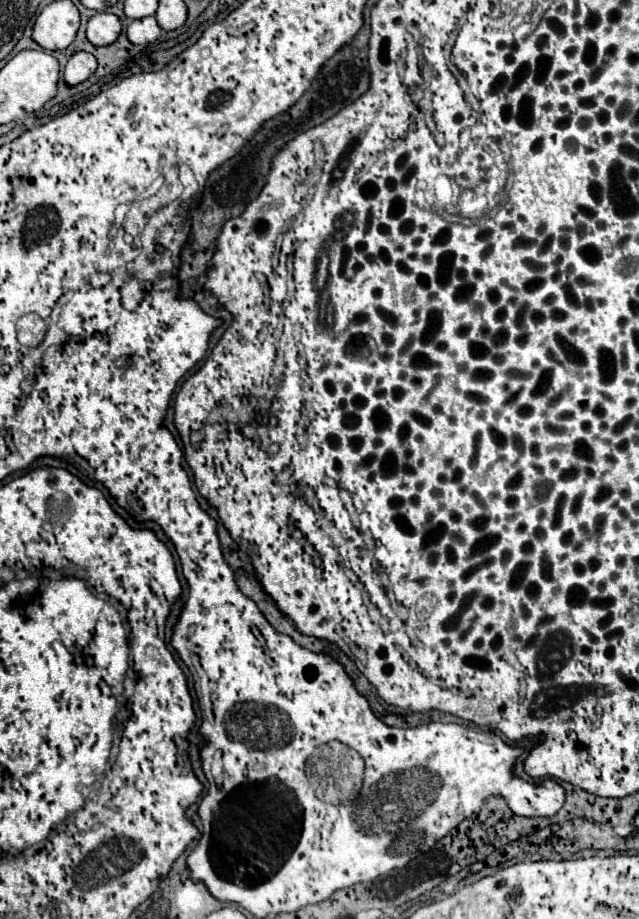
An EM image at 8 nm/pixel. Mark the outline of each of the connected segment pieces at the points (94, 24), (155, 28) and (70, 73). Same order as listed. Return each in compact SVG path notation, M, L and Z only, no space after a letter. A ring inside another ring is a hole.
M97 13L87 21L87 39L91 45L111 45L121 33L121 21L113 13Z
M143 17L143 19L135 19L127 25L127 39L135 45L145 45L151 43L155 39L159 39L161 29L155 21L155 17Z
M85 51L73 53L65 65L63 79L67 85L79 85L95 71L95 67L97 67L97 59L91 53L85 53Z

